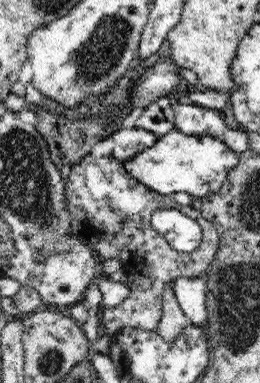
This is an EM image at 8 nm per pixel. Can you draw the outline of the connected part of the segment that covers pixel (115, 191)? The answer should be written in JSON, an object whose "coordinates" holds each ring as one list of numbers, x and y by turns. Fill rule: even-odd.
{"coordinates":[[91,153,84,155,76,163,72,171,64,180,65,207,72,218,70,234,78,236,93,250,99,261,112,257,121,257,125,268,134,275,135,283,129,285,127,298,115,308,101,308,99,312,102,332,110,336,115,335,121,328,140,328,141,330,156,330,162,316,163,292,165,286,174,278,201,276,206,273,208,266,214,259,219,246,219,233,215,225,203,218,201,212,191,206,183,206,175,202,170,195,164,195,151,188,147,188,141,181,131,177,123,167,123,161,115,157,101,156,95,158],[174,209,197,221,202,228,202,244,191,252,181,252,172,247,163,235,160,235,151,224,152,215,157,210]]}

